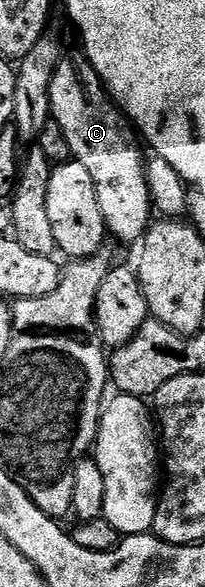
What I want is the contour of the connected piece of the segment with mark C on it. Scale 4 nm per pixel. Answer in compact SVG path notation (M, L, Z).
M67 52L55 67L51 79L50 115L53 121L60 123L64 139L68 139L71 158L84 163L88 175L92 175L96 183L96 199L100 199L100 211L104 211L109 236L126 245L137 246L152 224L147 158L142 157L143 146L133 124L114 104L90 60L81 52Z

